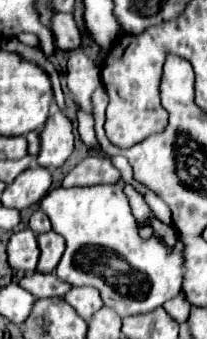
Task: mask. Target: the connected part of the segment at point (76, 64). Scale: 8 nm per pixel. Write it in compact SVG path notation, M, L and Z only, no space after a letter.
M73 53L67 61L65 77L67 77L67 87L75 95L75 99L81 103L81 109L91 113L91 93L97 87L101 87L99 69L93 65L93 61L87 55Z

